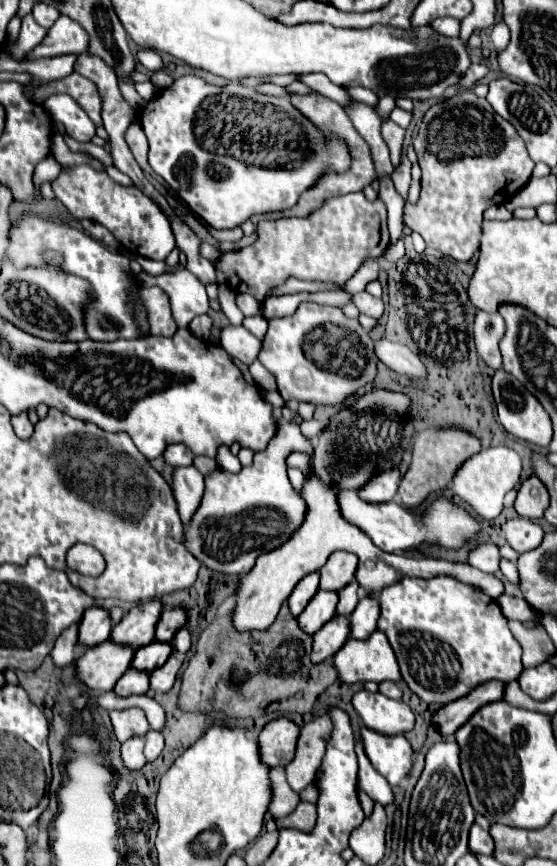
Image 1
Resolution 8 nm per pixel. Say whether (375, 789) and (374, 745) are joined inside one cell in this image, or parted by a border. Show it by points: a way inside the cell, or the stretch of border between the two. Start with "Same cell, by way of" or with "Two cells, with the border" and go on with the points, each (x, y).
Two cells, with the border (359, 740), (372, 767), (376, 768), (376, 771), (388, 781), (393, 789)

